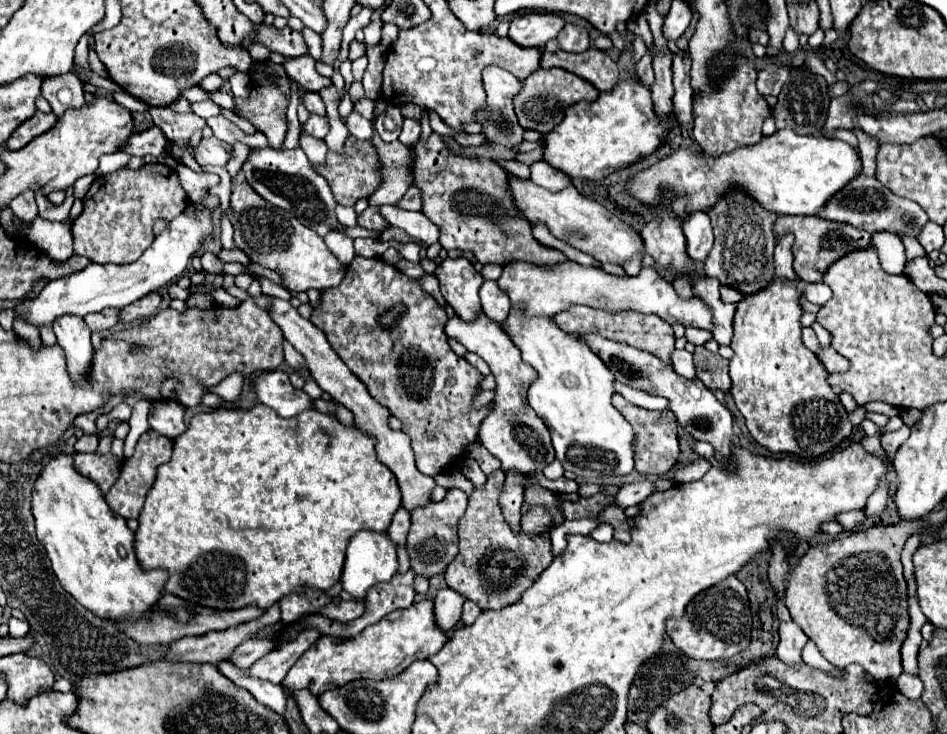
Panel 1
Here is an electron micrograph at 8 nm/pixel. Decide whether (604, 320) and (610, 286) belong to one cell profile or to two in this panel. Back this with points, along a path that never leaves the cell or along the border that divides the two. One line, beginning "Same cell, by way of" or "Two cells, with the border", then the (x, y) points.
Two cells, with the border (551, 318), (553, 315), (566, 311), (576, 304), (581, 304), (612, 312), (633, 310), (646, 314), (660, 315), (672, 326)

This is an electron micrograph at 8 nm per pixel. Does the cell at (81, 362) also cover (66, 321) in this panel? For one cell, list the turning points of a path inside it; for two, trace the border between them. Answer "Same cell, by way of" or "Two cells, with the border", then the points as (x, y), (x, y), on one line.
Same cell, by way of (75, 351)

